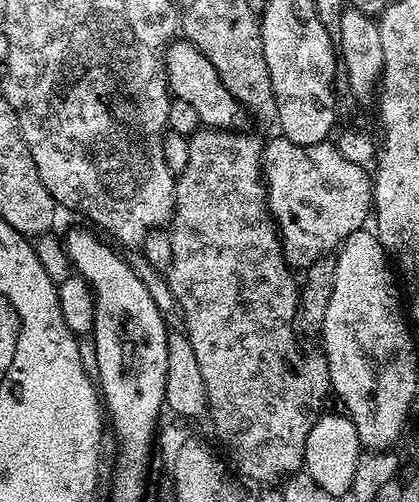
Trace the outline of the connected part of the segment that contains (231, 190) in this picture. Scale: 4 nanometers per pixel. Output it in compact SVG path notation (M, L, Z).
M203 126L189 137L189 162L185 162L185 170L178 173L175 181L175 215L172 216L169 225L173 242L173 262L170 268L166 269L165 277L173 298L179 304L182 323L193 346L193 354L197 354L197 362L201 365L201 378L205 378L209 421L211 420L212 426L215 427L216 438L231 455L230 463L233 468L235 463L234 471L240 477L248 476L249 479L256 480L256 485L259 486L275 486L303 468L305 442L309 438L309 430L313 430L320 416L324 415L323 403L331 392L331 379L326 356L322 354L302 356L299 353L295 324L297 328L297 317L301 312L299 303L301 284L298 279L295 281L296 273L283 257L283 243L279 240L279 229L275 227L271 212L267 208L267 186L263 183L263 146L264 141L250 136L247 130L216 130Z

